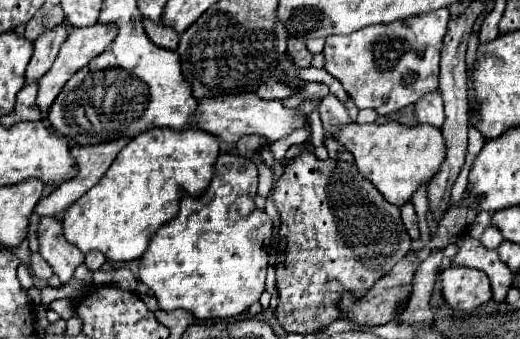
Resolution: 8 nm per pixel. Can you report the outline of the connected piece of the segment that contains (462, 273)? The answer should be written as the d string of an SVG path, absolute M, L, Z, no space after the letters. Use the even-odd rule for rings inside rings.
M452 264L440 274L440 280L442 296L452 308L474 310L492 298L488 276L480 270Z

